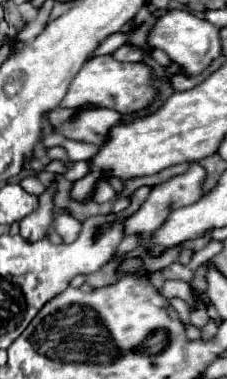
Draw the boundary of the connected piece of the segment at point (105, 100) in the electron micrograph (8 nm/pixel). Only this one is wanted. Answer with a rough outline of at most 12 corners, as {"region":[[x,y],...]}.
{"region":[[91,56],[61,108],[139,112],[157,98],[151,66]]}

